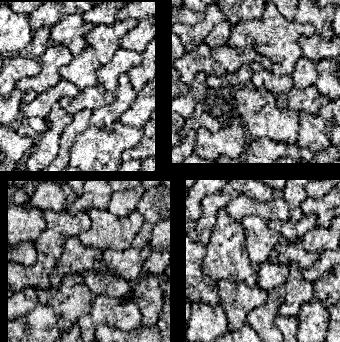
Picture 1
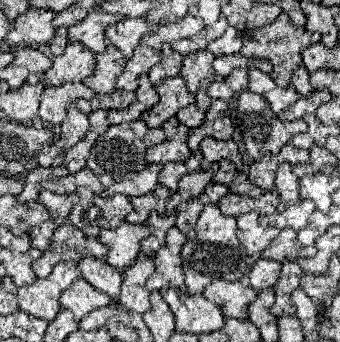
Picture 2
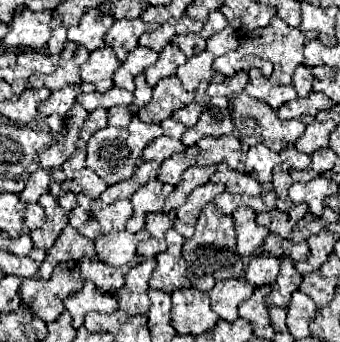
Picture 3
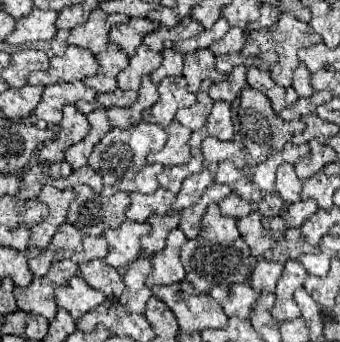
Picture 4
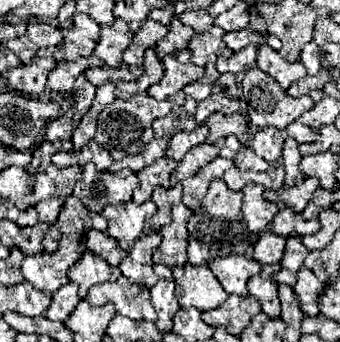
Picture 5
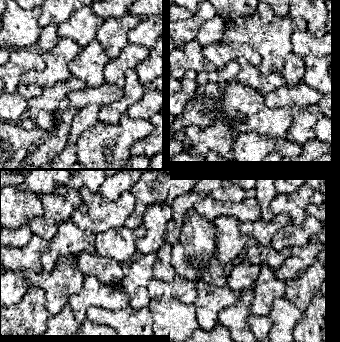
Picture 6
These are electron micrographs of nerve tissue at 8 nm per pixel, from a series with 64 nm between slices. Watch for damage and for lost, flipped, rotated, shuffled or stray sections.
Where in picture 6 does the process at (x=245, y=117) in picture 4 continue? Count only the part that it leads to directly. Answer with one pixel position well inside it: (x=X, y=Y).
(x=246, y=112)

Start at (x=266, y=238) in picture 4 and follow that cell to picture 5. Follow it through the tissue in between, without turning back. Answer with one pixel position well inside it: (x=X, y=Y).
(x=258, y=213)

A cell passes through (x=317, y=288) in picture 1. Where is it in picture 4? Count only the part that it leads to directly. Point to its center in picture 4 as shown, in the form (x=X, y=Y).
(x=324, y=290)

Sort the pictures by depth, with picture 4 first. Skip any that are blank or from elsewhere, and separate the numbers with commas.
4, 2, 5, 3, 6, 1

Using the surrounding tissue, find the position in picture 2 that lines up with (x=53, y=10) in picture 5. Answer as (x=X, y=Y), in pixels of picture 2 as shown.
(x=44, y=38)

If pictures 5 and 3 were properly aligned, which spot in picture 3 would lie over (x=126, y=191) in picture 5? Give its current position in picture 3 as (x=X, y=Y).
(x=119, y=218)

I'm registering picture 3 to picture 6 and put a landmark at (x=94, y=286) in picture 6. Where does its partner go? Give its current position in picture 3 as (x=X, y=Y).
(x=93, y=294)

